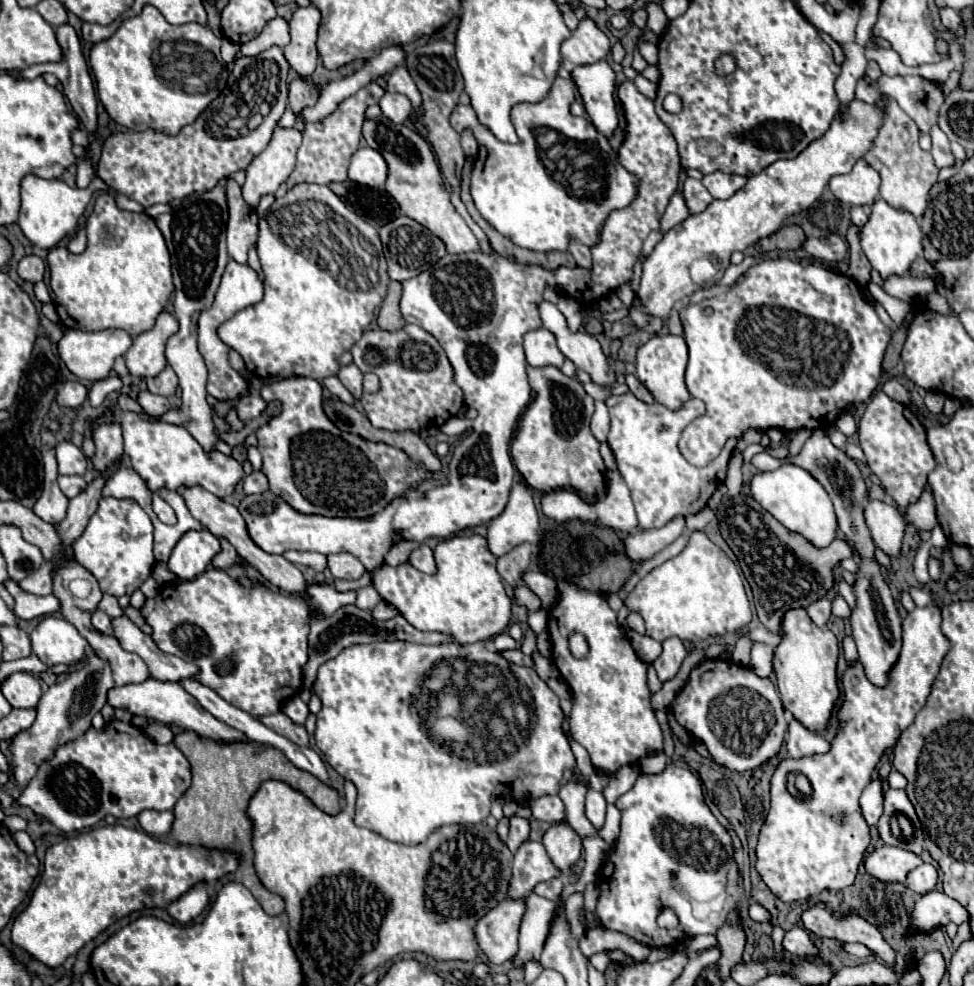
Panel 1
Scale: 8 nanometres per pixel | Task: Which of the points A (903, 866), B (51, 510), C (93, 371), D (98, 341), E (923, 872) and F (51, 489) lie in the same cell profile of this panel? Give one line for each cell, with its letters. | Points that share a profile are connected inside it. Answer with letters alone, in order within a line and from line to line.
A
B F
C D
E

